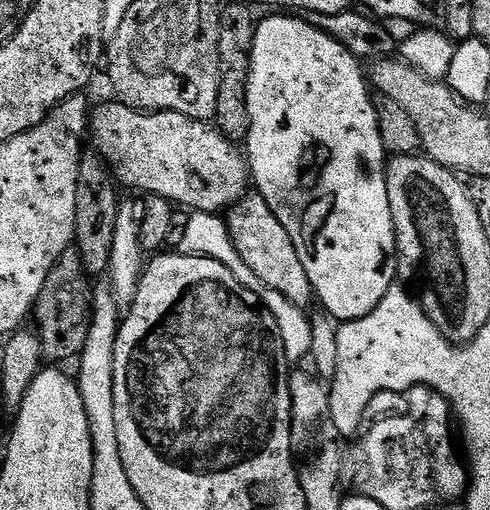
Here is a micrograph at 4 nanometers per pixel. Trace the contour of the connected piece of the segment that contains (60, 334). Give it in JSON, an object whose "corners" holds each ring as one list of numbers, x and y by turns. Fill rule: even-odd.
{"corners":[[74,248,62,252,46,276,46,284,34,307,34,329,40,336,45,359,52,364,64,364,67,358,79,359,84,351,86,336,92,323,92,295,88,290,89,275,82,264,82,256],[52,361,52,362,51,362]]}

